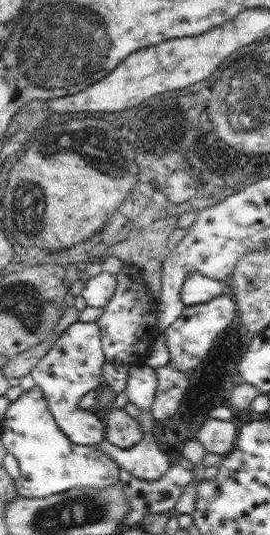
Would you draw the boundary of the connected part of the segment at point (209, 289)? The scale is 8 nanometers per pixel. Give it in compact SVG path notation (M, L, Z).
M195 271L186 275L179 299L186 306L202 304L229 292L229 284Z

